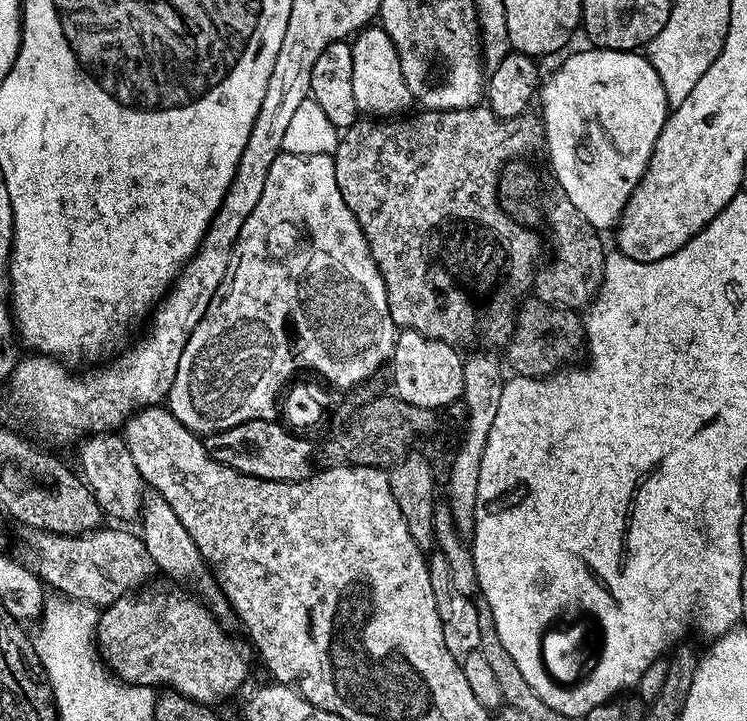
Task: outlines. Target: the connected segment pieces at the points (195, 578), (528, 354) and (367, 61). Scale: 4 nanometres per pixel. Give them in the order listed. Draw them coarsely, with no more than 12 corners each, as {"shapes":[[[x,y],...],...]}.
{"shapes":[[[143,493],[140,537],[153,565],[192,584],[217,617],[229,615],[219,581],[177,514]],[[532,298],[506,351],[513,373],[542,377],[575,361],[584,323]],[[383,26],[351,41],[354,102],[368,118],[396,118],[414,101]]]}

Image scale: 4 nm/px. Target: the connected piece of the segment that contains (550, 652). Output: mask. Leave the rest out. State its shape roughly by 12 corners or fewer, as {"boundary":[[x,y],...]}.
{"boundary":[[563,604],[540,628],[540,673],[576,692],[610,637],[588,604]]}

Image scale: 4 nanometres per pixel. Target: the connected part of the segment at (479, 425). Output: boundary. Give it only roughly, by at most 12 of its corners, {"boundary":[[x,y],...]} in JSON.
{"boundary":[[494,357],[465,359],[464,441],[446,481],[457,532],[476,525],[478,470],[505,373]]}

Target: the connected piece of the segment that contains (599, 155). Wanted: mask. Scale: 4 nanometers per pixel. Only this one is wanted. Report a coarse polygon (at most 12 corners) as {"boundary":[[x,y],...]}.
{"boundary":[[595,46],[541,83],[552,172],[617,227],[670,105],[647,55]]}

